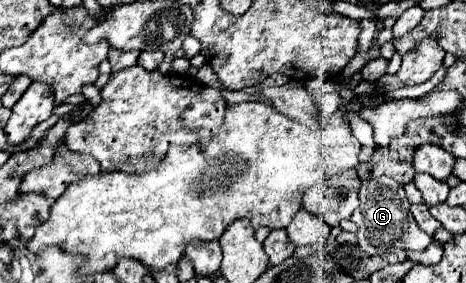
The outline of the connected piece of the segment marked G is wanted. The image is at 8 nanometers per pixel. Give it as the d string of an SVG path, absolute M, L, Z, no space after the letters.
M387 176L363 180L359 188L359 208L351 216L351 220L359 226L357 238L361 250L369 256L381 256L395 250L425 250L433 238L415 224L409 206L411 204L407 202L403 186L395 184L395 180Z

